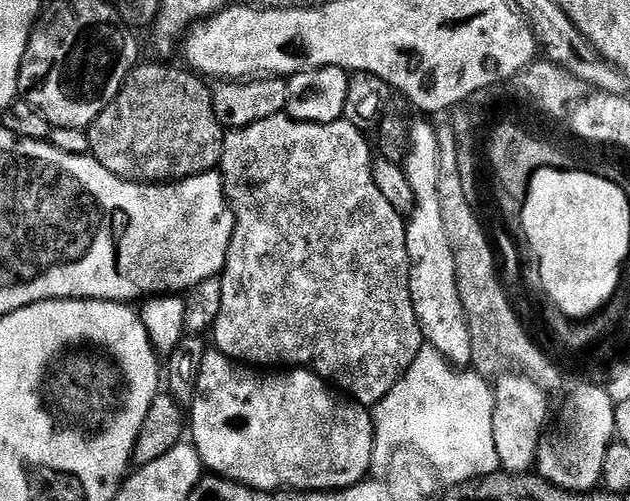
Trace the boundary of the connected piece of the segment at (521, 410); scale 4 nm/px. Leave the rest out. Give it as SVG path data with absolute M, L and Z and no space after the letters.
M522 373L500 374L497 382L493 387L495 392L493 441L497 445L499 466L509 475L525 475L536 466L539 443L548 430L548 392L540 387L531 376Z

